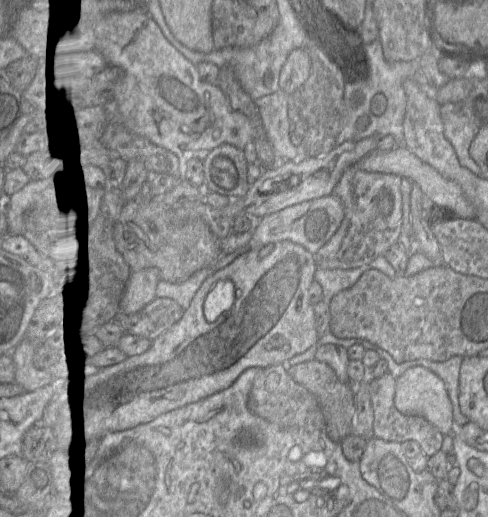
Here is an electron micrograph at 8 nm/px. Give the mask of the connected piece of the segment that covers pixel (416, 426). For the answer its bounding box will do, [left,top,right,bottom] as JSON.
[370,374,444,457]

